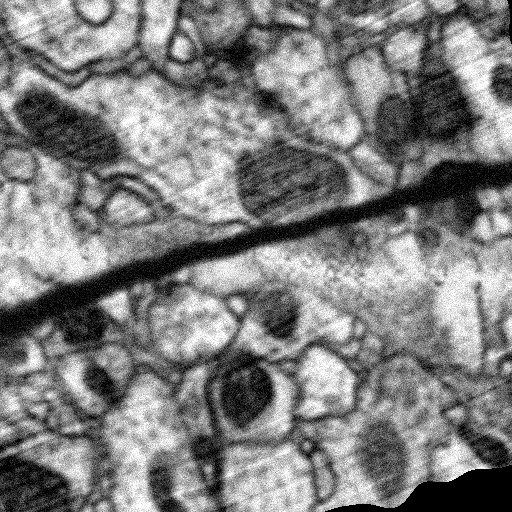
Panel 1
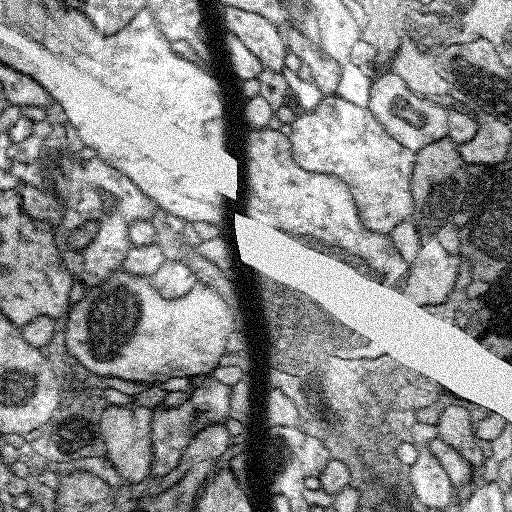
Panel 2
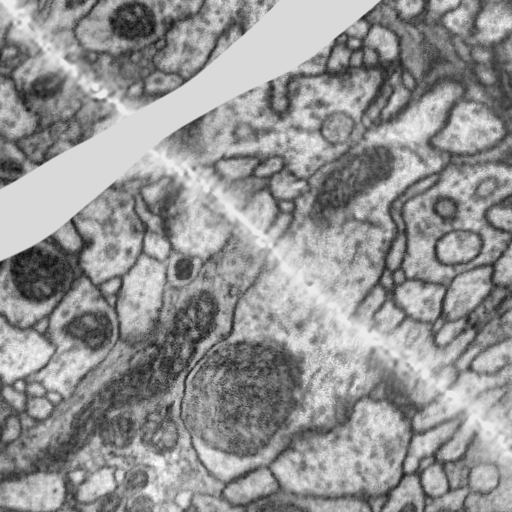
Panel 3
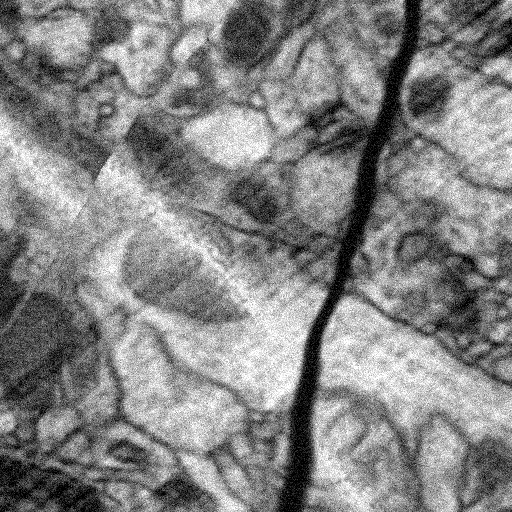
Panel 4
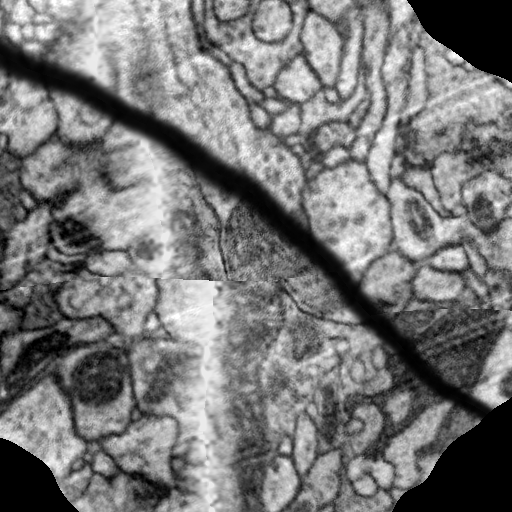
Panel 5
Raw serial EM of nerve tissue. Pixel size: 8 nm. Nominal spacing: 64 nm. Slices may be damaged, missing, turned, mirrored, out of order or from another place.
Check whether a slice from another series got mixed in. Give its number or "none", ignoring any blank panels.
none

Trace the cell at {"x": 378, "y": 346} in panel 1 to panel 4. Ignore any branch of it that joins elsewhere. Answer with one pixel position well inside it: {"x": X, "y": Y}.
{"x": 86, "y": 109}

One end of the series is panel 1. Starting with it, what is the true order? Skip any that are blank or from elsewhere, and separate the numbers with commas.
1, 3, 5, 4, 2

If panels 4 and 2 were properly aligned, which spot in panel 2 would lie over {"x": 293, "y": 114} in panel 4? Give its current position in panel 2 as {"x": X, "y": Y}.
{"x": 203, "y": 407}

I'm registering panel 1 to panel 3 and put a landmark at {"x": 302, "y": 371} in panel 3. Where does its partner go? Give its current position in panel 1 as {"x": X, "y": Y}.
{"x": 246, "y": 149}

